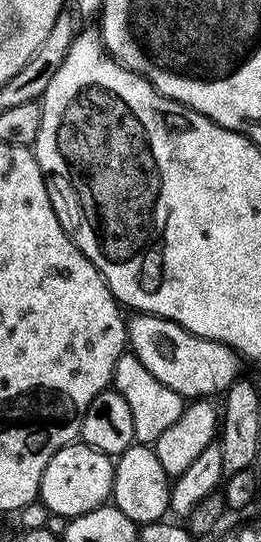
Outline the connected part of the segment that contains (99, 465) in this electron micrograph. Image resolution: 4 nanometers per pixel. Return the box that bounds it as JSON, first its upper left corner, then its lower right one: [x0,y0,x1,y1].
[39,442,116,518]

